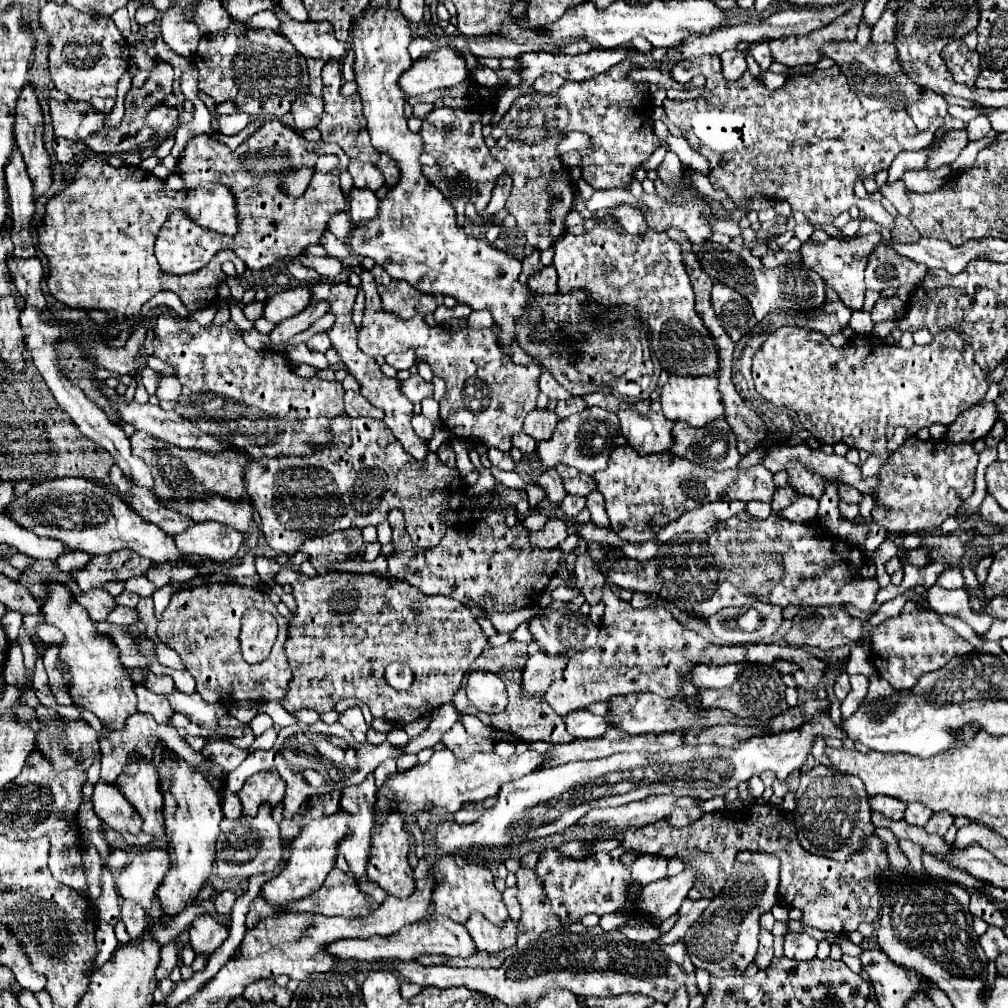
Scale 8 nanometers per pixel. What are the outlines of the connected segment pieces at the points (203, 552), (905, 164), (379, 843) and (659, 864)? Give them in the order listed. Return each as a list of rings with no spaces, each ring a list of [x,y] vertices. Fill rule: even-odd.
[[[215,521],[191,525],[191,529],[175,535],[177,547],[187,555],[197,555],[203,561],[225,564],[235,559],[241,549],[241,533],[233,527],[223,527]]]
[[[917,151],[917,153],[901,153],[899,157],[895,157],[895,161],[889,167],[889,177],[887,183],[895,183],[903,177],[905,171],[909,169],[923,169],[927,163],[927,153],[925,151]]]
[[[381,813],[375,817],[375,829],[373,829],[373,847],[371,847],[371,861],[367,867],[369,881],[379,883],[389,895],[395,897],[409,897],[415,889],[413,885],[413,869],[407,863],[409,853],[409,833],[405,829],[405,819],[399,817],[399,813]]]
[[[641,855],[633,865],[631,865],[631,877],[633,883],[639,887],[645,887],[651,881],[659,881],[665,877],[667,871],[667,861],[655,855]]]

